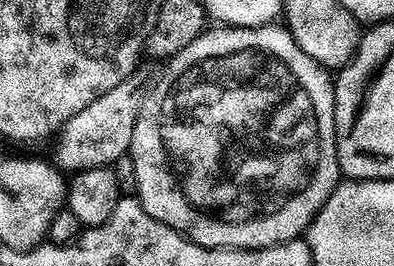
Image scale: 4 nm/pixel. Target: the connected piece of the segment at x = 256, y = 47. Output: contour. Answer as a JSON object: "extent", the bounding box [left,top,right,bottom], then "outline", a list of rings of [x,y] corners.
{"extent":[130,25,341,249],"outline":[[[226,25],[216,26],[216,31],[212,29],[204,30],[189,45],[185,45],[185,49],[181,49],[166,64],[167,72],[164,70],[160,74],[155,88],[149,93],[149,97],[145,101],[145,105],[141,109],[140,115],[137,117],[136,125],[133,126],[132,143],[130,148],[130,156],[133,161],[133,169],[136,171],[136,187],[137,198],[139,204],[145,209],[145,213],[149,213],[149,217],[153,217],[157,221],[161,221],[165,225],[169,225],[180,235],[187,236],[197,245],[202,247],[237,247],[240,249],[254,249],[257,247],[272,247],[278,243],[287,243],[290,239],[300,238],[311,226],[311,220],[315,218],[315,214],[325,205],[325,201],[335,192],[337,184],[341,179],[339,162],[337,161],[337,149],[335,148],[335,88],[333,86],[332,76],[329,74],[328,68],[322,67],[317,61],[313,61],[313,57],[309,57],[309,53],[305,53],[297,45],[297,41],[291,36],[290,31],[283,25],[264,25],[261,27],[229,27]]]}

